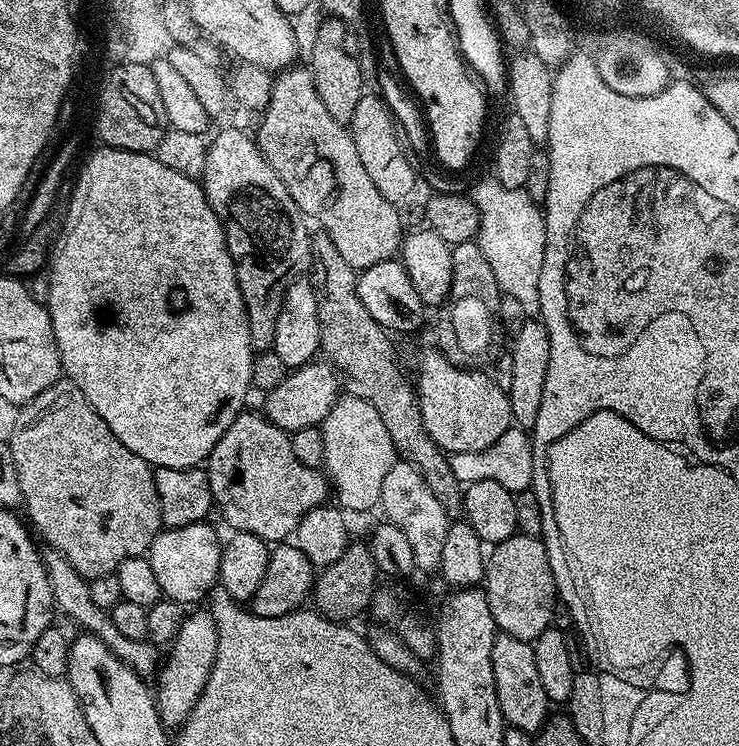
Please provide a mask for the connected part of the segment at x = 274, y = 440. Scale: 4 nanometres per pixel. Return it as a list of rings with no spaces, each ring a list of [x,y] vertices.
[[[245,410],[230,422],[226,434],[218,438],[206,461],[206,471],[215,507],[220,508],[229,529],[254,534],[265,542],[284,542],[295,533],[298,522],[310,510],[325,503],[330,496],[330,481],[319,468],[307,468],[294,458],[292,438],[268,421],[259,411]]]

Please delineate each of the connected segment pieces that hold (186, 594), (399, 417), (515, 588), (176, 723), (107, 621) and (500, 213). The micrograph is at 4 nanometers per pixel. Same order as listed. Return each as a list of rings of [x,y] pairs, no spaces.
[[[201,522],[161,530],[154,538],[154,542],[147,550],[150,566],[154,566],[154,574],[158,578],[161,593],[167,599],[177,600],[179,604],[191,606],[195,600],[200,600],[212,584],[217,583],[220,574],[221,537],[216,537],[216,532],[211,528],[211,523]]]
[[[317,231],[312,237],[312,259],[314,261],[314,287],[316,290],[316,305],[318,306],[318,326],[320,327],[320,352],[325,356],[327,363],[331,364],[340,377],[343,391],[350,396],[357,396],[374,406],[378,415],[390,434],[397,453],[407,463],[415,465],[426,481],[426,486],[433,491],[434,498],[441,503],[446,510],[449,519],[456,520],[463,515],[463,487],[460,480],[454,475],[454,470],[449,464],[447,453],[440,450],[440,447],[433,442],[425,432],[424,423],[420,418],[420,405],[416,402],[416,393],[413,385],[404,381],[400,373],[400,364],[396,361],[396,352],[392,349],[393,337],[374,318],[370,318],[370,310],[362,306],[362,298],[358,298],[356,289],[357,269],[352,268],[338,254],[334,242],[323,232]]]
[[[517,534],[495,545],[486,556],[482,590],[490,602],[490,614],[494,614],[494,622],[503,635],[531,642],[542,630],[553,627],[552,611],[558,597],[550,558],[546,558],[546,546],[539,536]]]
[[[196,612],[185,615],[182,630],[178,630],[158,668],[154,683],[154,699],[156,709],[160,711],[160,721],[165,729],[176,730],[186,722],[186,718],[194,710],[198,698],[204,692],[206,682],[210,678],[212,664],[216,660],[218,650],[218,634],[216,633],[216,617],[212,612]]]
[[[45,547],[41,551],[40,560],[44,564],[44,569],[48,571],[48,581],[50,582],[55,611],[59,615],[61,612],[62,615],[69,616],[87,635],[97,636],[118,659],[126,662],[126,666],[130,666],[137,675],[143,678],[151,677],[157,671],[162,660],[161,653],[156,653],[159,652],[157,645],[148,640],[131,640],[119,633],[118,628],[114,626],[111,615],[105,609],[94,606],[94,601],[90,599],[88,581],[82,574],[78,574],[78,570],[74,570],[66,562],[66,558],[62,558],[62,554],[58,554],[58,550]]]
[[[494,176],[480,181],[472,199],[480,216],[476,235],[479,248],[486,256],[499,291],[517,298],[530,314],[539,311],[538,278],[545,258],[545,222],[541,207],[523,189],[504,187]]]

